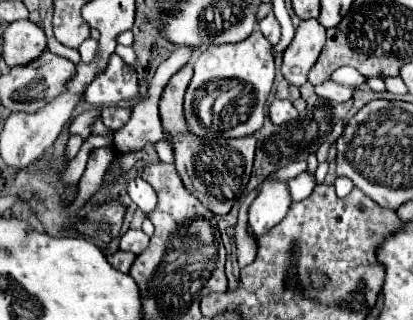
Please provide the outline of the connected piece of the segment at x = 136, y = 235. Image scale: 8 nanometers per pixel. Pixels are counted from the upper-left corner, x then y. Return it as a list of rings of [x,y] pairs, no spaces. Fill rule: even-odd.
[[[129,229],[123,237],[121,237],[121,245],[119,245],[119,249],[123,249],[123,251],[131,251],[131,253],[135,253],[135,255],[139,255],[145,247],[149,245],[149,237],[139,229]]]

